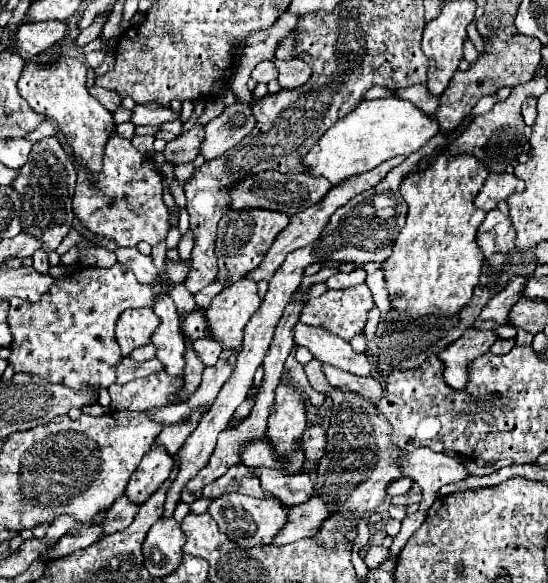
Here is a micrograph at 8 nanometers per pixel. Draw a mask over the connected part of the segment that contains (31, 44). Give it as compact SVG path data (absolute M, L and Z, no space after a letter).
M41 21L25 23L17 33L17 53L27 61L67 37L67 21Z

